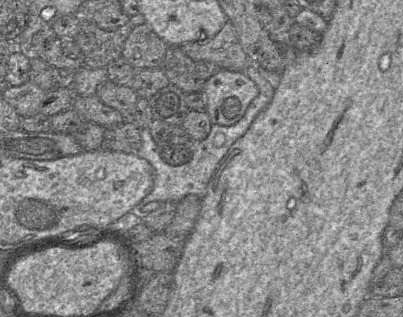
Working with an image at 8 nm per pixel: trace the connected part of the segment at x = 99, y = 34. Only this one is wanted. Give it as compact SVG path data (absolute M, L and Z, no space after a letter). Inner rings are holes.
M82 22L75 37L83 55L83 67L106 68L122 56L124 43L132 26L129 22L113 31L107 31L90 22Z

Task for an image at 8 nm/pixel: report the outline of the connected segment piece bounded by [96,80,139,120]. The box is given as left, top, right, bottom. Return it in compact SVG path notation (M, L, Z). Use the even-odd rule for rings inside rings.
M107 80L99 86L96 96L105 105L118 110L125 120L132 120L139 96L130 85L118 85Z

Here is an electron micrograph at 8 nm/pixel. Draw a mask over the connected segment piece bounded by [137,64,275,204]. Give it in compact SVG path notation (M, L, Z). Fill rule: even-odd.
M249 64L244 73L257 85L258 95L250 103L244 116L234 125L222 126L212 124L208 136L196 142L192 147L192 158L189 162L182 165L170 165L161 156L161 148L154 141L148 128L141 129L142 146L138 156L146 159L154 170L154 184L152 190L142 199L139 204L146 204L151 201L165 202L171 201L178 203L187 195L197 195L203 197L206 193L208 183L216 171L219 163L226 156L232 144L242 137L249 129L256 116L265 109L271 102L275 89L258 72L254 64Z

